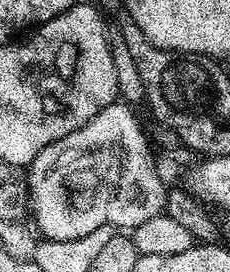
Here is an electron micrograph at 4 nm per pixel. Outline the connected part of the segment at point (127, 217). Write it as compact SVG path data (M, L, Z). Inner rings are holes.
M128 103L108 104L79 131L45 146L27 175L36 227L46 239L73 241L101 226L132 230L164 213L168 189L156 172L156 157Z

